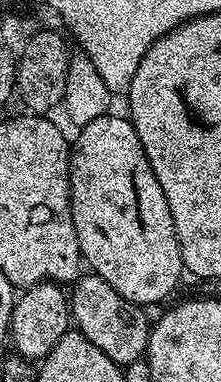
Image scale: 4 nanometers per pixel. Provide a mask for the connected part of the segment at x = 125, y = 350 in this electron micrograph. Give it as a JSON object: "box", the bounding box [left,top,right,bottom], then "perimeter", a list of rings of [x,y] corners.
{"box":[70,273,150,365],"perimeter":[[[94,273],[81,274],[70,287],[70,319],[75,330],[88,338],[110,361],[125,365],[145,358],[148,350],[150,319],[144,316],[143,306],[126,301],[118,289],[114,289],[102,277]]]}

